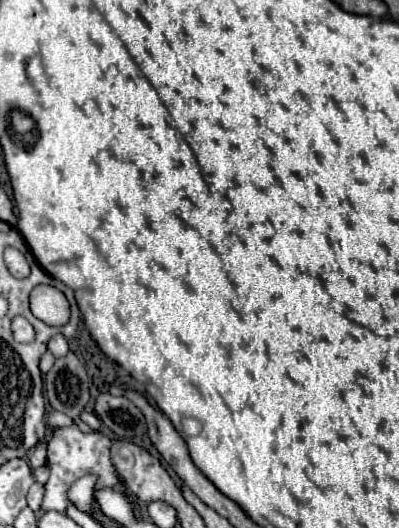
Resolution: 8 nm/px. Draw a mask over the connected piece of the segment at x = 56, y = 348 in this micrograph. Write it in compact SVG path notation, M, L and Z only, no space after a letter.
M55 334L51 340L49 340L49 350L51 350L51 354L55 356L55 358L61 358L61 356L65 356L67 354L67 340L63 338L63 334Z

